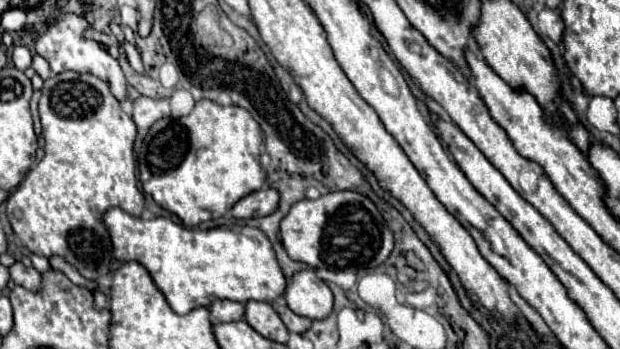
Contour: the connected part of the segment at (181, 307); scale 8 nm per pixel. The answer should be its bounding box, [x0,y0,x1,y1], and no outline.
[103,208,285,314]

